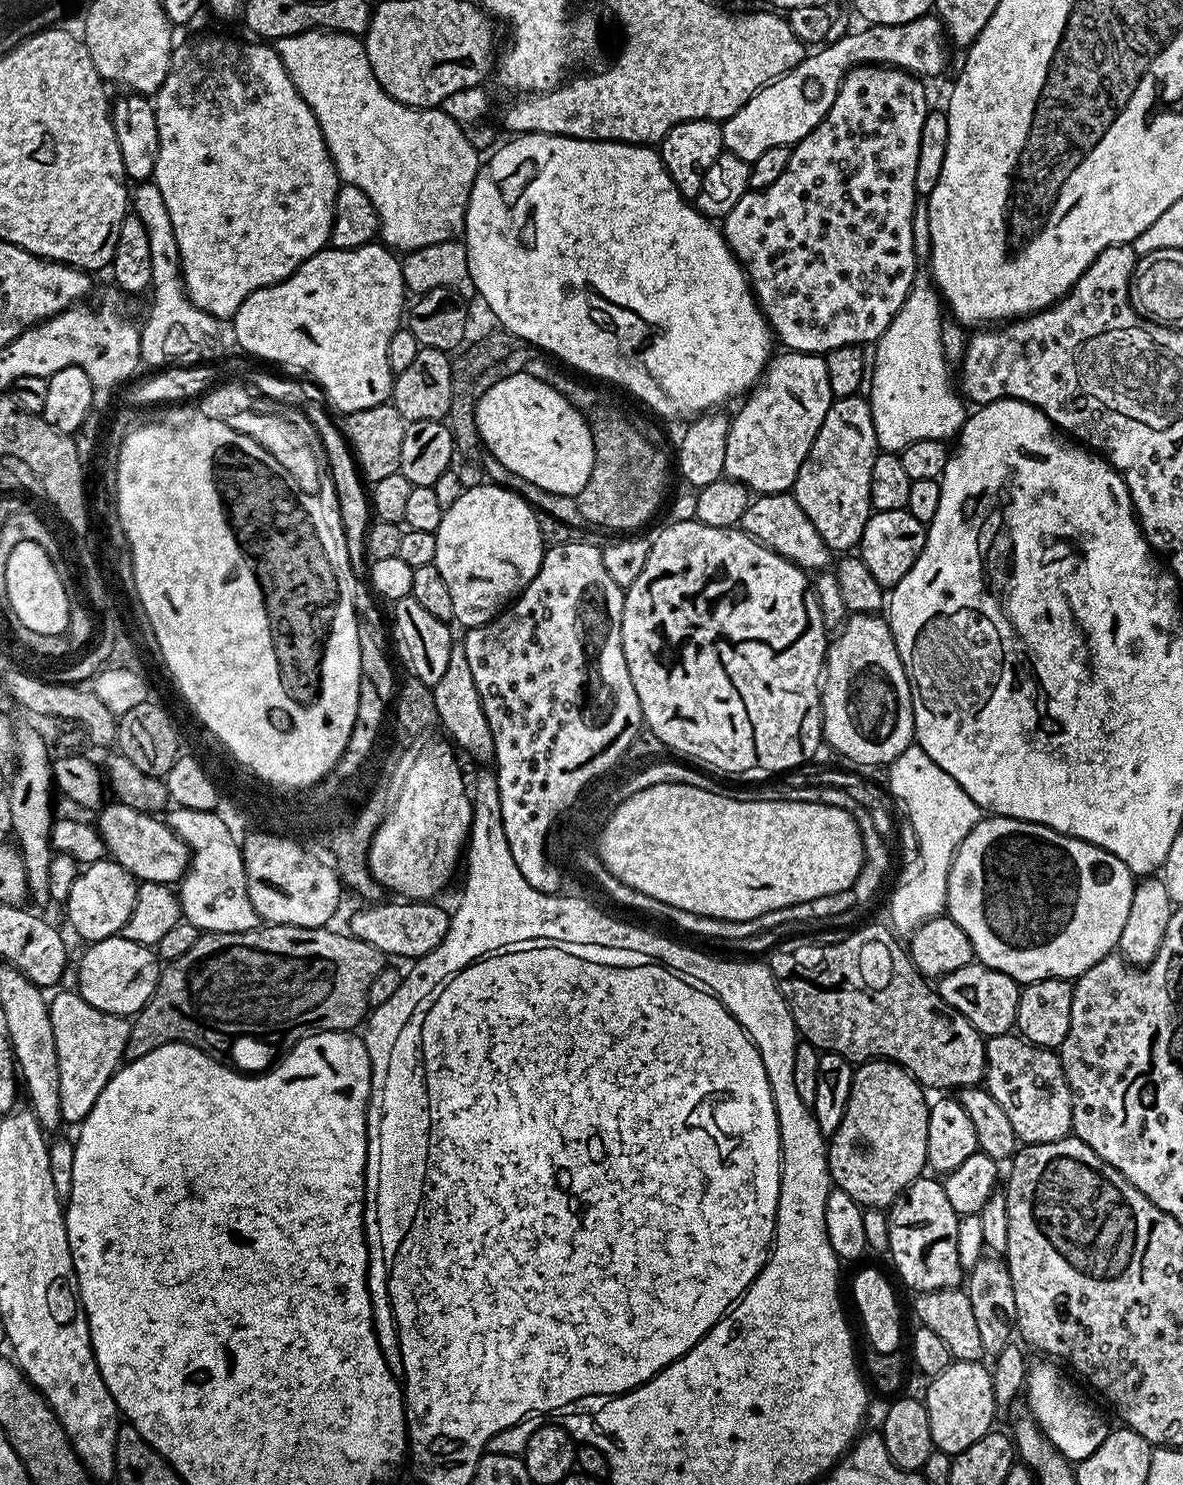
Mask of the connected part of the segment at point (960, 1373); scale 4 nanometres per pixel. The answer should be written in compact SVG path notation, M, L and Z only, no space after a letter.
M957 1360L936 1376L931 1377L928 1393L922 1396L930 1418L930 1438L935 1451L957 1456L966 1446L974 1446L978 1438L993 1431L992 1419L998 1415L992 1373L980 1362Z

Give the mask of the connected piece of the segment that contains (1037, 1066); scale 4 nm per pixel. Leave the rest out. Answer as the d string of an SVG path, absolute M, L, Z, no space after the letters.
M1019 1034L987 1037L984 1049L988 1067L984 1070L984 1080L989 1094L1006 1110L1006 1115L1014 1126L1014 1134L1021 1145L1045 1144L1065 1139L1072 1132L1072 1091L1066 1082L1059 1055L1051 1048L1039 1048Z

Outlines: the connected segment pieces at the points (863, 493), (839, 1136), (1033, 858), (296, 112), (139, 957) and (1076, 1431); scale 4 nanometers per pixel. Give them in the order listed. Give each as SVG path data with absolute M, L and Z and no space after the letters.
M860 394L833 399L830 410L810 446L810 454L798 470L794 485L798 506L806 510L810 522L814 522L814 530L822 534L822 542L826 542L826 546L832 549L833 553L844 554L855 549L862 538L862 530L866 530L868 517L874 511L870 498L870 474L874 470L877 451L874 418L871 417L869 401Z
M866 1060L863 1061L852 1073L852 1085L850 1086L850 1102L846 1102L846 1114L840 1123L840 1129L827 1141L828 1146L828 1175L831 1183L835 1187L841 1188L854 1202L858 1202L861 1208L871 1210L871 1208L891 1209L892 1205L903 1196L904 1191L911 1186L914 1181L921 1179L928 1162L928 1151L926 1150L926 1138L928 1137L928 1109L930 1100L927 1100L925 1089L916 1079L914 1079L901 1064L891 1060Z
M992 814L987 818L980 819L958 846L948 875L946 915L962 928L963 933L970 940L975 959L979 963L985 964L990 970L998 970L1002 974L1006 974L1021 986L1033 984L1039 980L1072 982L1077 976L1090 970L1090 966L1102 962L1102 958L1113 955L1114 949L1120 942L1122 926L1126 926L1126 917L1130 915L1130 902L1135 889L1134 874L1126 866L1126 862L1122 862L1122 858L1118 858L1085 840L1055 832L1053 828L1047 828L1045 824L1035 824L1029 820L1015 820L1009 816Z
M196 36L185 44L177 43L172 50L172 65L166 74L166 82L162 82L162 86L154 93L160 147L156 151L154 182L158 190L162 190L162 198L166 198L166 210L170 210L170 222L174 222L174 238L178 238L184 289L188 291L194 306L206 310L206 314L215 316L220 322L231 321L238 306L242 306L242 302L246 302L254 290L281 284L300 269L304 260L329 247L336 195L342 183L318 126L318 118L314 118L302 94L298 94L294 82L290 82L290 74L286 74L286 66L275 47L264 42L252 43L256 44L243 44L240 40L227 40L224 36Z
M117 934L105 940L93 940L87 945L84 957L80 960L80 985L78 991L90 1006L98 1010L106 1010L115 1016L135 1017L136 1013L142 1011L146 1002L154 994L156 983L160 977L161 965L158 956L147 944L130 942L122 934Z
M1033 1361L1027 1367L1026 1396L1028 1394L1029 1413L1064 1457L1070 1462L1085 1460L1106 1440L1110 1424L1107 1424L1101 1412L1062 1376L1053 1361L1045 1361Z

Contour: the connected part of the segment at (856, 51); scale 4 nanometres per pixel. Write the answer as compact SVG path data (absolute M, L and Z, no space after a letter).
M935 14L901 24L868 24L861 32L838 36L809 51L798 66L762 86L752 95L750 102L742 106L742 110L720 124L724 151L738 154L738 158L752 165L764 151L774 146L795 146L818 126L818 122L822 122L822 118L826 118L846 74L860 64L886 64L929 78L938 75L948 60L949 45L944 26Z

